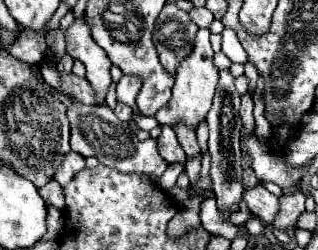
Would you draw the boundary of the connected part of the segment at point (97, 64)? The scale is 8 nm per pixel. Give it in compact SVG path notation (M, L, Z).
M83 17L75 19L71 27L65 31L65 45L67 45L67 53L85 65L87 81L97 91L99 105L103 105L107 89L111 85L111 75L109 75L111 61L107 59L105 51L93 41L91 29Z

